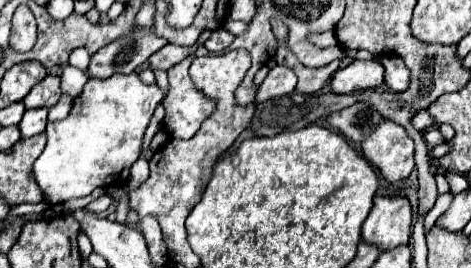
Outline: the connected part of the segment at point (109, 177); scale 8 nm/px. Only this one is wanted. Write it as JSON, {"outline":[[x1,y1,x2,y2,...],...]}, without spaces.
{"outline":[[137,71,129,75,123,75,123,73,111,75,107,79,89,79,83,93,73,101,73,107,67,119,47,125,45,129,47,145,33,165,37,185,41,187,49,203,55,205,55,203,65,203,69,199,85,197,97,187,125,185,129,179,129,169,139,157,149,119,161,99,163,99,163,91,157,85,145,85,139,79]]}

